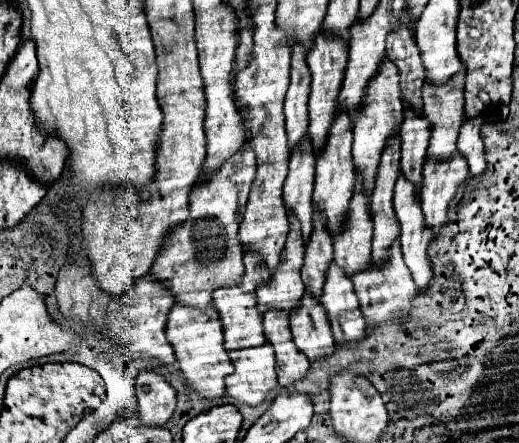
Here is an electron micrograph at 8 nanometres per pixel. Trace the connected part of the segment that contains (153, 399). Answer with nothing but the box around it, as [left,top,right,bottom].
[135,372,175,426]

